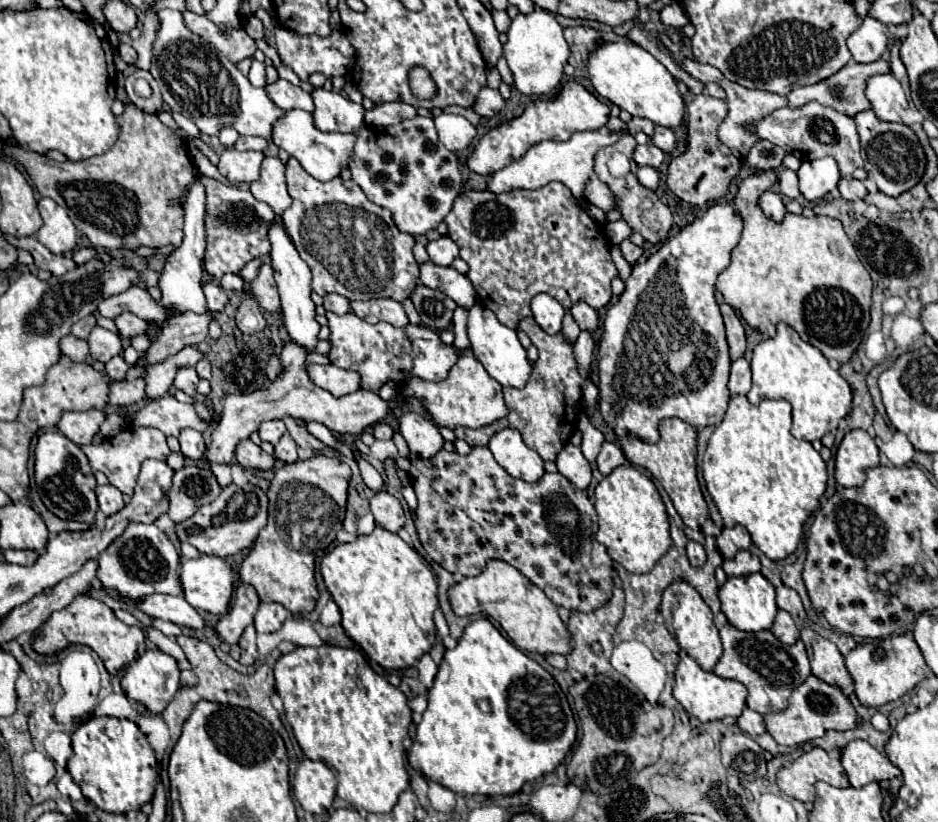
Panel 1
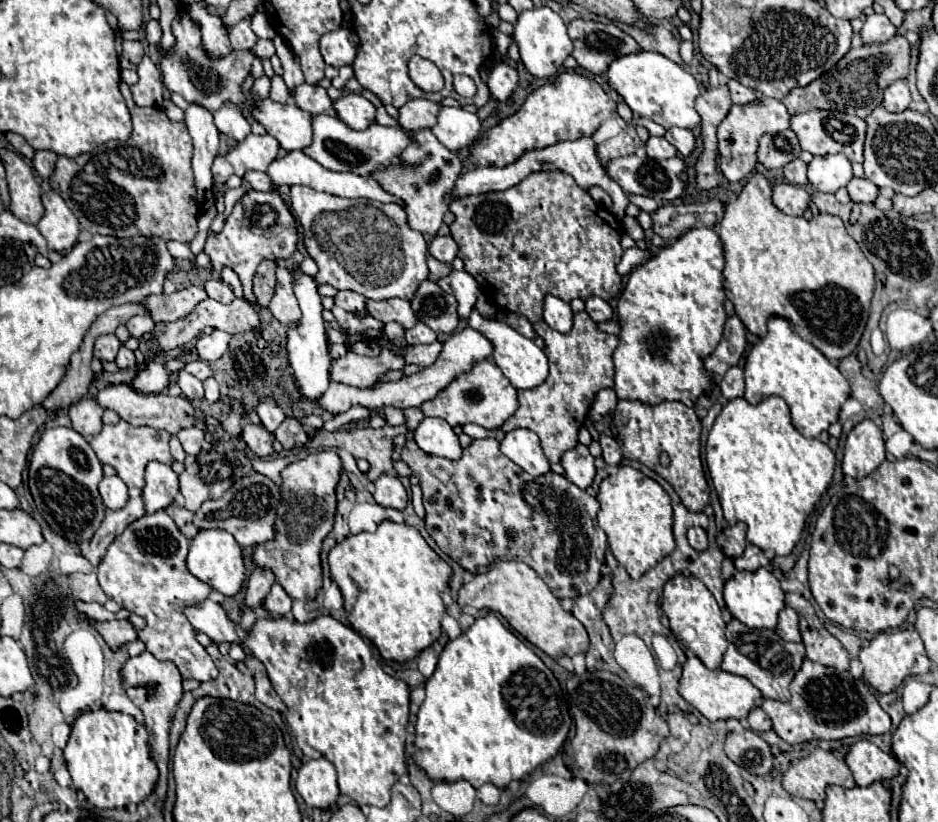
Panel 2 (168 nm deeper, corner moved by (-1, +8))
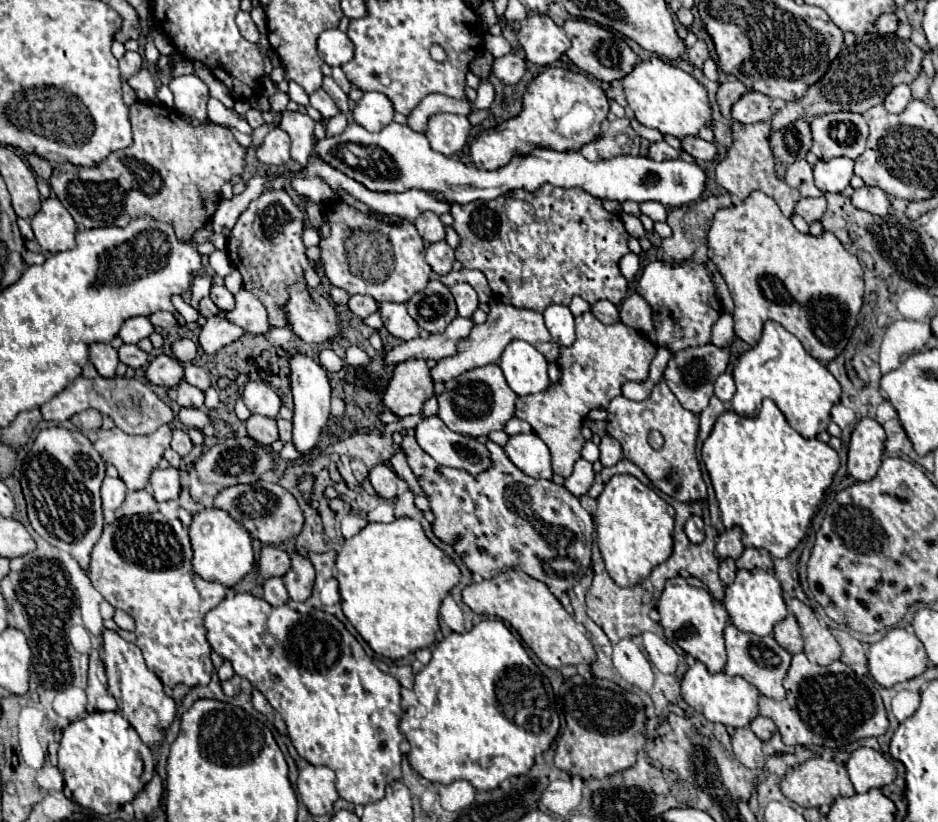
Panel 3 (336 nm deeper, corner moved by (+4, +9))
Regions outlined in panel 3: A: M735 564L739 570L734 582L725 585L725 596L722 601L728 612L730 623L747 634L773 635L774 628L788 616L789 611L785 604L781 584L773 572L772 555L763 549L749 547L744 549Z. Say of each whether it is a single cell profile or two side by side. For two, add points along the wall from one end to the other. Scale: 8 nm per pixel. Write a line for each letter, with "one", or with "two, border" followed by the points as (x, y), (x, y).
A: two, border (739, 569), (762, 568), (772, 572)

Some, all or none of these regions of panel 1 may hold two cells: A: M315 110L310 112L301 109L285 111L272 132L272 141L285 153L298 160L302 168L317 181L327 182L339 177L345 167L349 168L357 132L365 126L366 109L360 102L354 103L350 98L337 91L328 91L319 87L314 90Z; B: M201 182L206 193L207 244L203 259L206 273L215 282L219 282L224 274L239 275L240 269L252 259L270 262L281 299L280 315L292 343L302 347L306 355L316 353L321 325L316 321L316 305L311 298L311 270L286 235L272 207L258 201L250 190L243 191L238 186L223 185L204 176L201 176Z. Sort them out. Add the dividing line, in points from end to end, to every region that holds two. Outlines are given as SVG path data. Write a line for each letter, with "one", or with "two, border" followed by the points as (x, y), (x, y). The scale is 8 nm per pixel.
A: two, border (311, 113), (313, 122), (323, 131), (356, 134)
B: two, border (277, 221), (267, 231), (270, 243), (268, 260)

